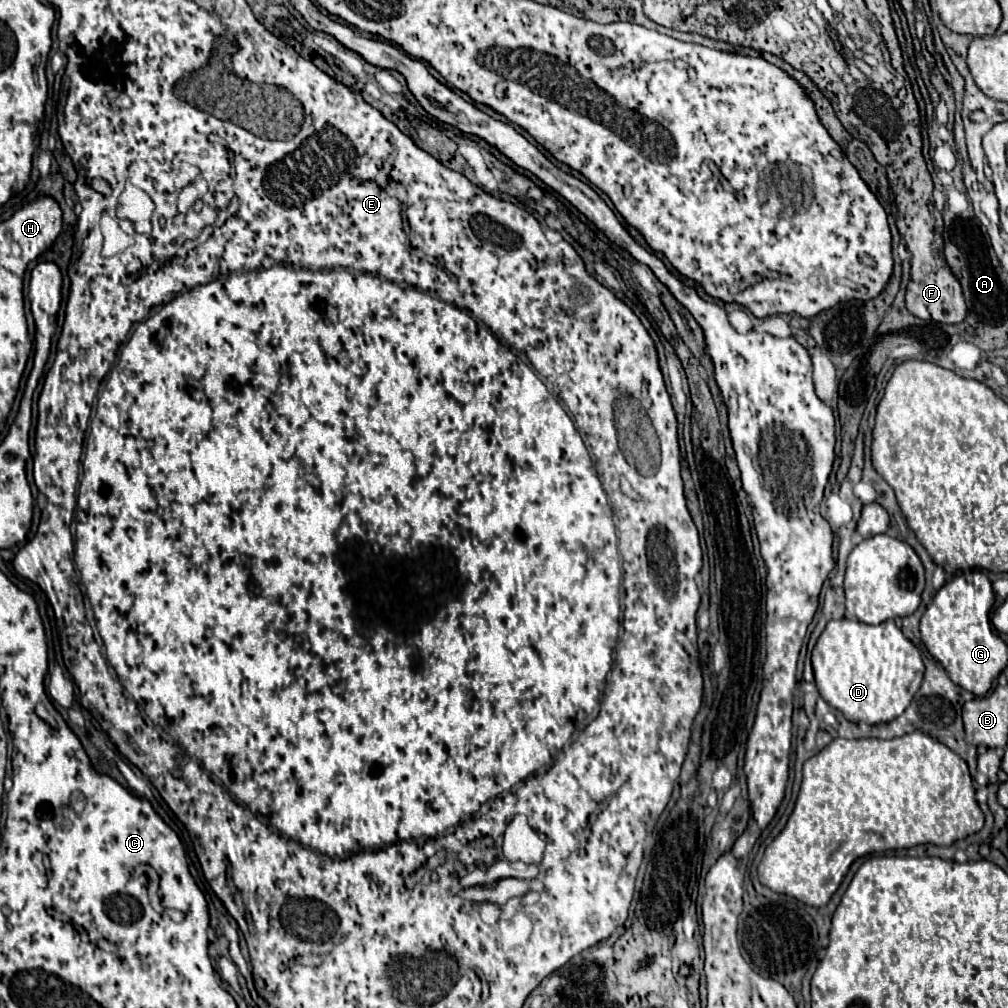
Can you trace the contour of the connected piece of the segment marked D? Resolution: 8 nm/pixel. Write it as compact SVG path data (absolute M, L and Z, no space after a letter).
M847 618L829 620L811 652L811 660L813 660L815 682L821 696L833 708L841 710L849 722L865 722L865 724L891 722L897 716L901 716L909 706L913 694L919 690L925 672L919 650L903 636L903 632L895 626L893 620L887 620L877 626L869 626L859 620L847 620Z

